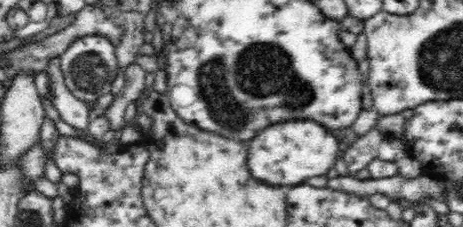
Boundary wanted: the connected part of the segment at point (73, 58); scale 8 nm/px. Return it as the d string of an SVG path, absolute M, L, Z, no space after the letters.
M86 35L73 40L58 57L68 91L91 108L100 96L110 92L117 77L119 69L114 48L105 36Z

